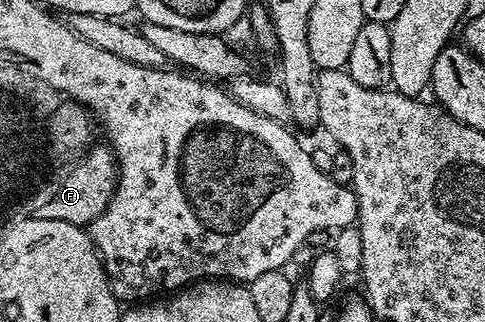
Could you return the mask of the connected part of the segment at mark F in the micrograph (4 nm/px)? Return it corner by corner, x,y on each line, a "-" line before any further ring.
93,144
89,151
81,152
81,157
69,160
68,164
60,166
43,183
37,184
31,190
31,216
38,219
58,219
66,223
74,223
81,227
92,224
93,219
100,215
110,203
112,193
116,189
116,158
107,144

